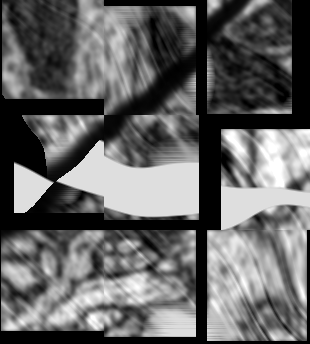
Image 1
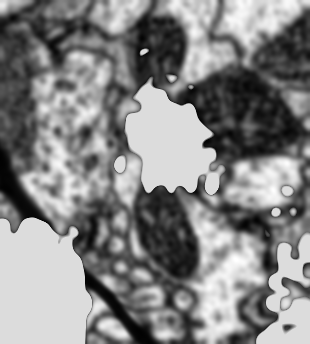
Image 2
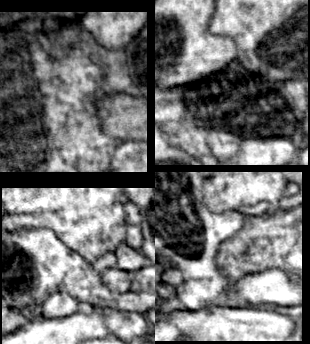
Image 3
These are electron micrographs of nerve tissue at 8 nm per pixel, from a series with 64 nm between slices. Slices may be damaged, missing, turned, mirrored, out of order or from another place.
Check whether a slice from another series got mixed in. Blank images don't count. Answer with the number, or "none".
none

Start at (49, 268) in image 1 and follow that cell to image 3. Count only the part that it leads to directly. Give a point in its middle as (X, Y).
(58, 306)

